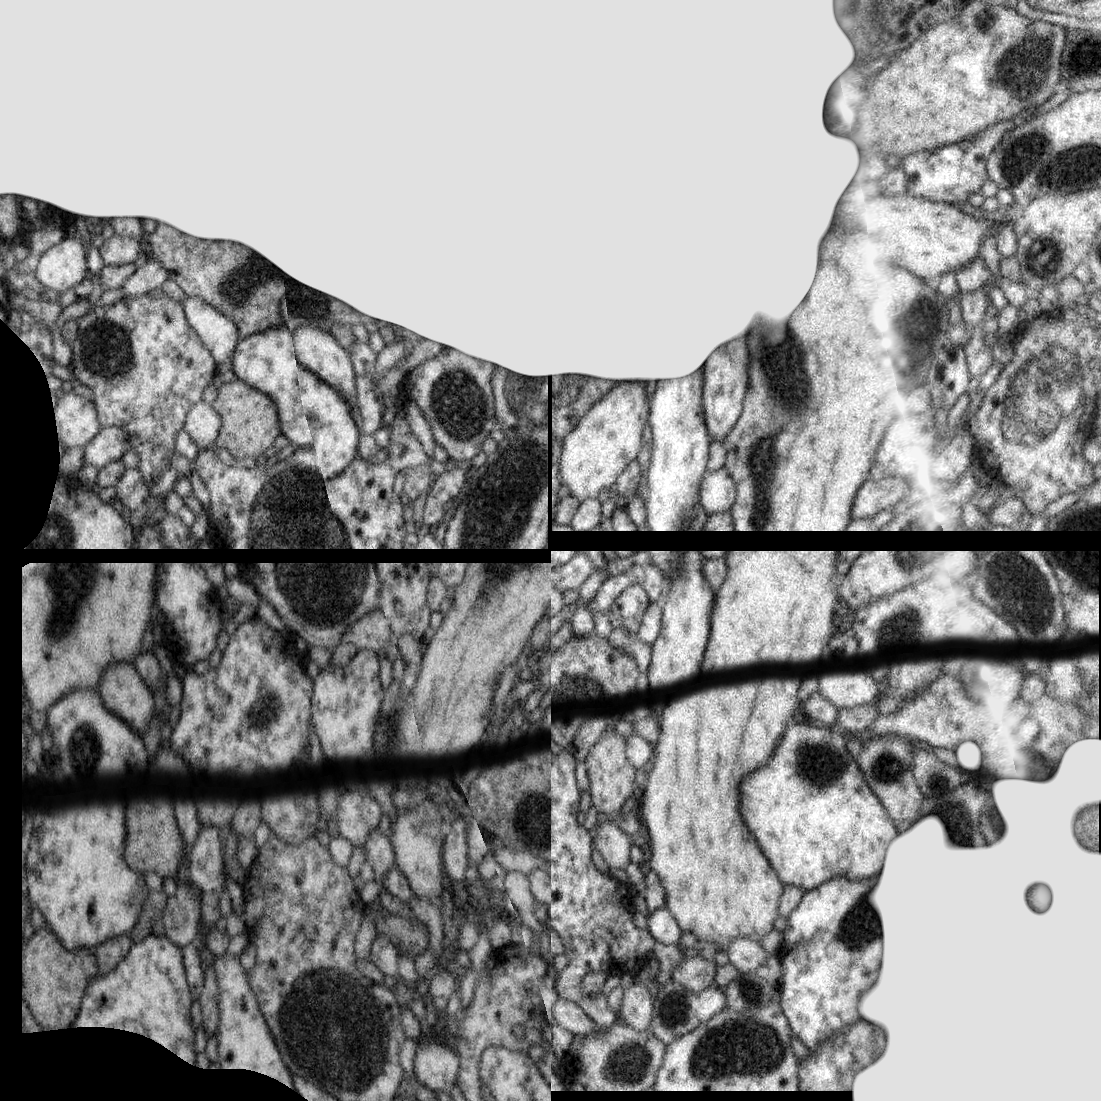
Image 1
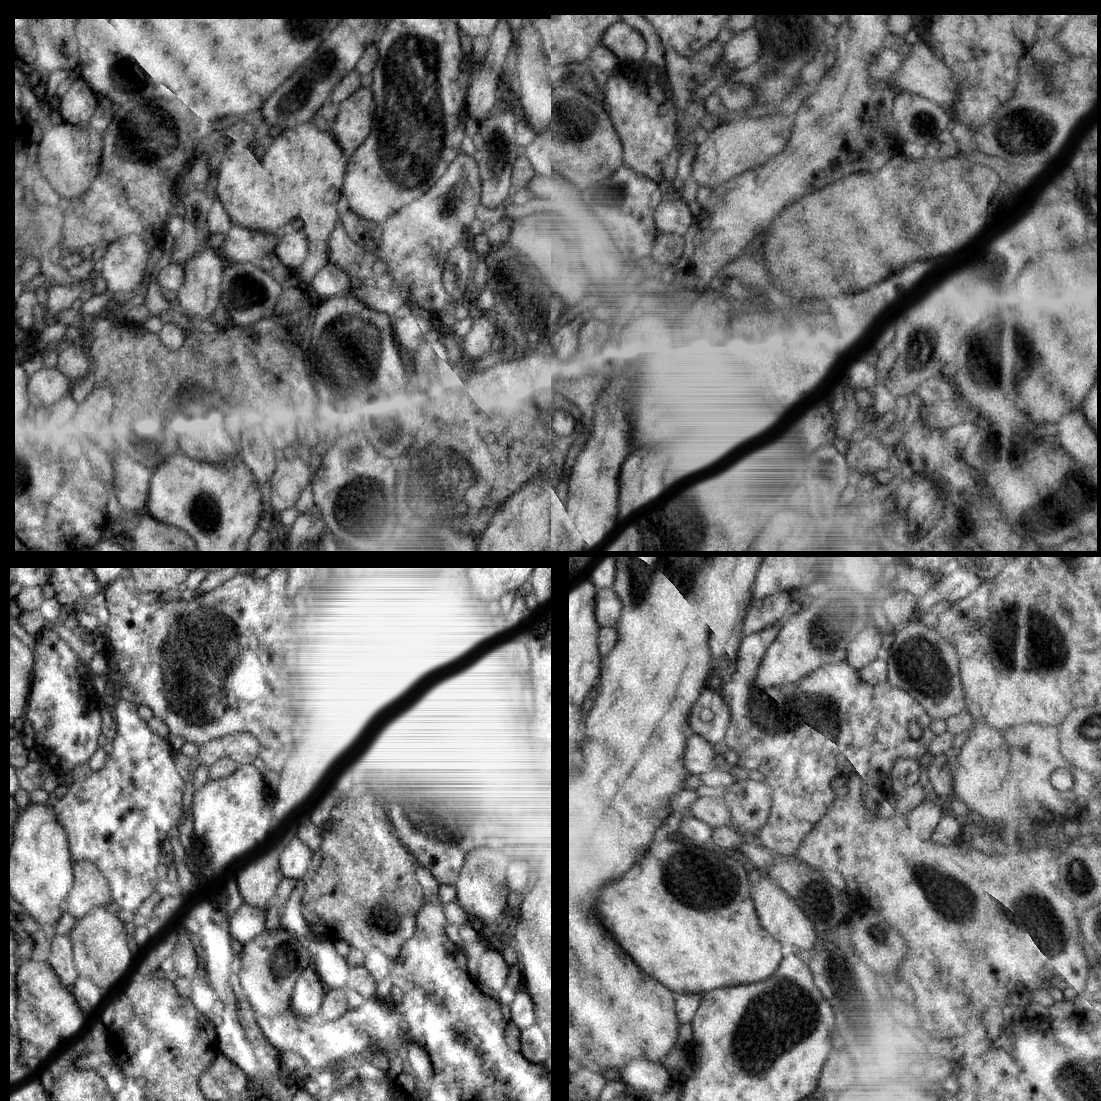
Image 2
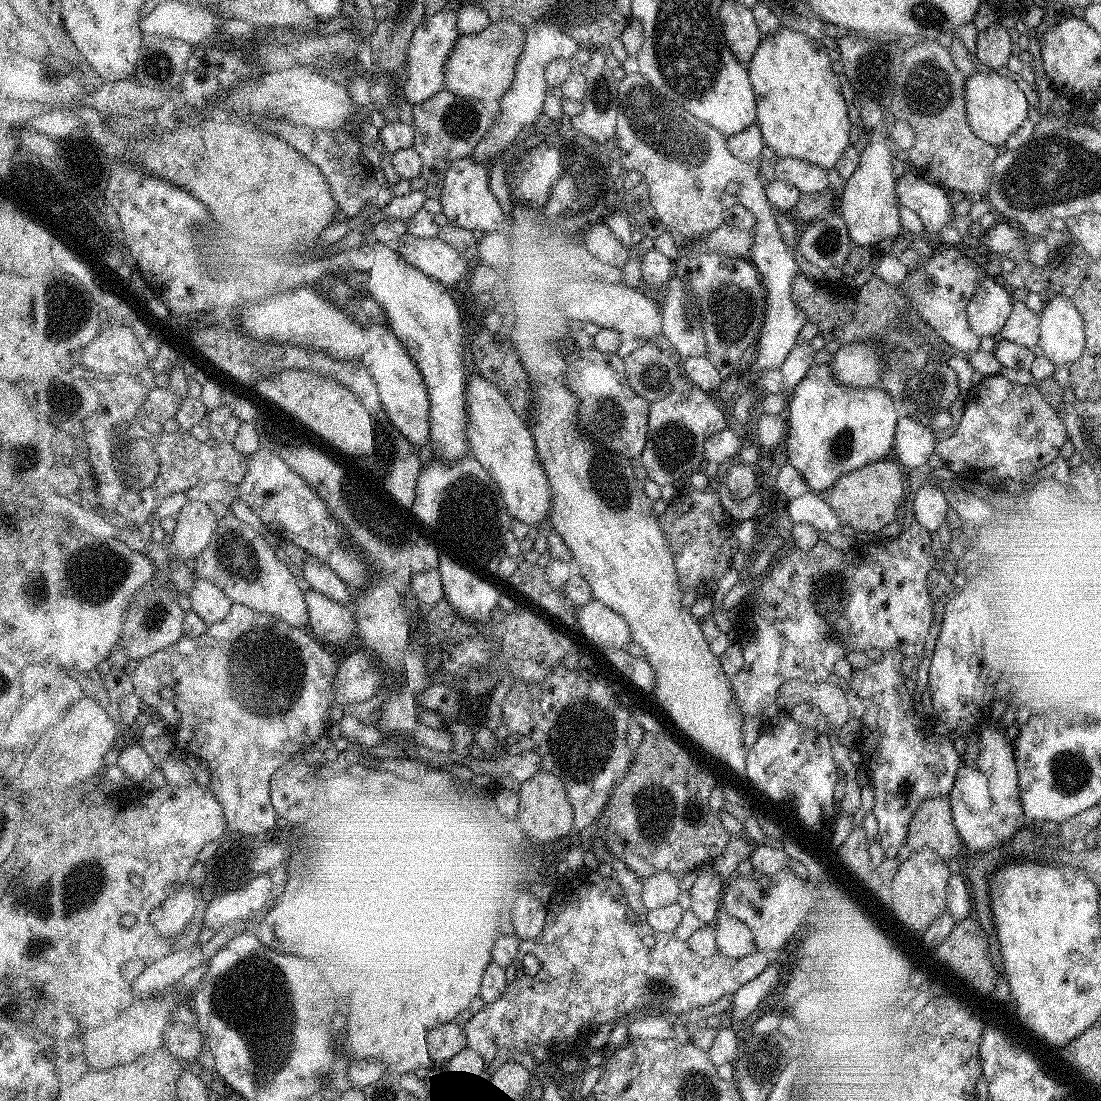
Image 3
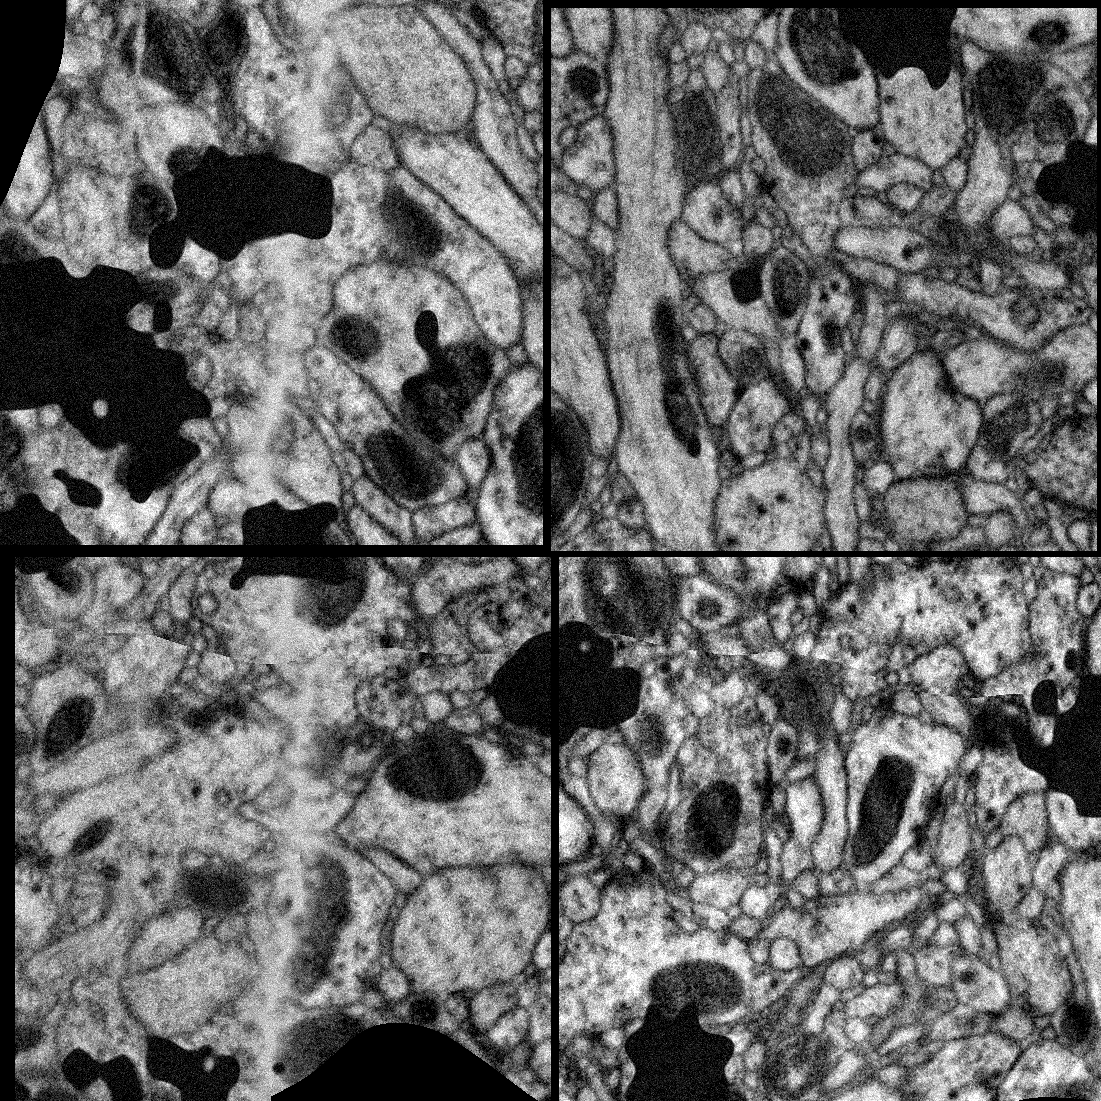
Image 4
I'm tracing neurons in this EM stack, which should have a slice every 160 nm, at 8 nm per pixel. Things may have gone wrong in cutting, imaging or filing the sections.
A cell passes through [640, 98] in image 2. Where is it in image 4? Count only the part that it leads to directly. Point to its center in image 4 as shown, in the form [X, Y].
[557, 40]

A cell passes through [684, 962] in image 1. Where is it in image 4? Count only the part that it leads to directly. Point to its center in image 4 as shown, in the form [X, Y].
[488, 1006]

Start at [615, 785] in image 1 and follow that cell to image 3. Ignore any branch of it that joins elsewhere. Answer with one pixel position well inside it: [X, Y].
[546, 815]

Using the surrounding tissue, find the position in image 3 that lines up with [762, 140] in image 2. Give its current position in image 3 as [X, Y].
[316, 93]

